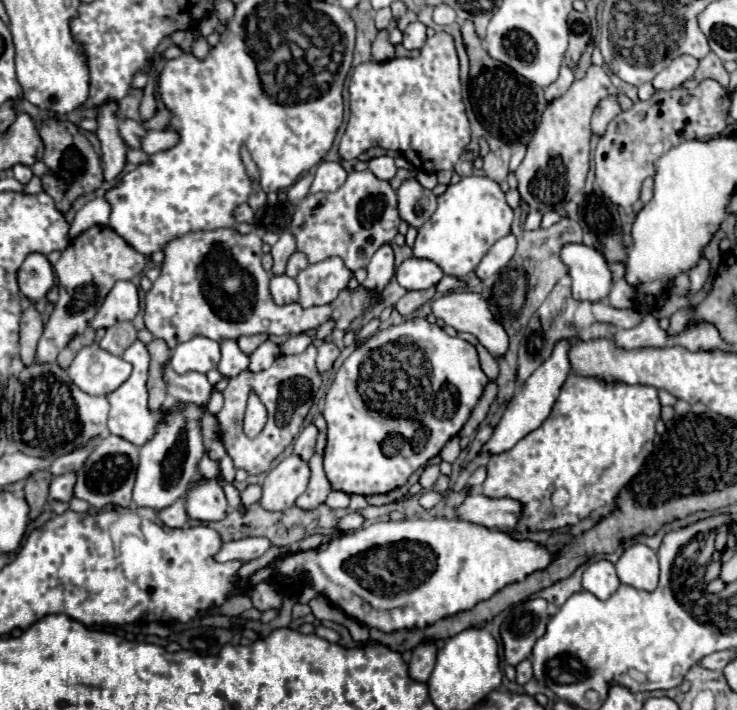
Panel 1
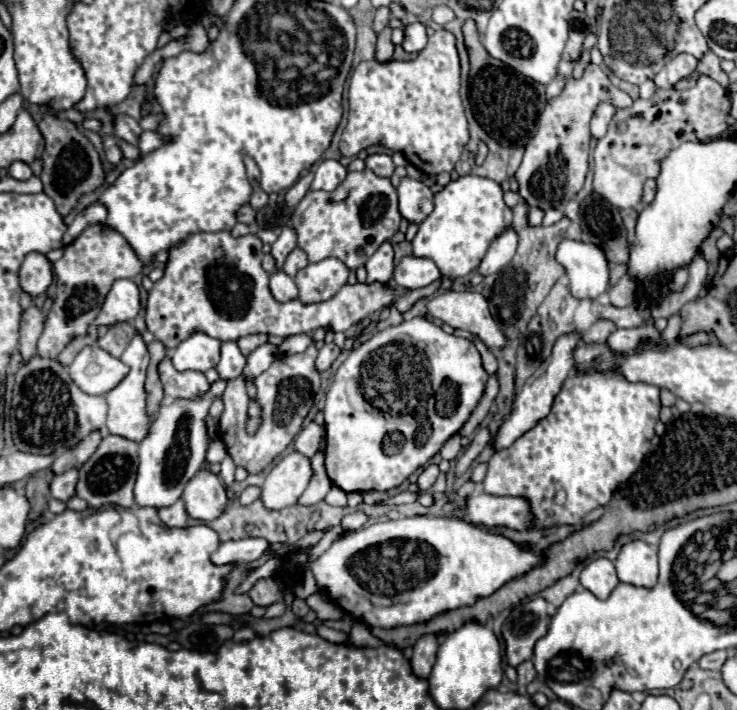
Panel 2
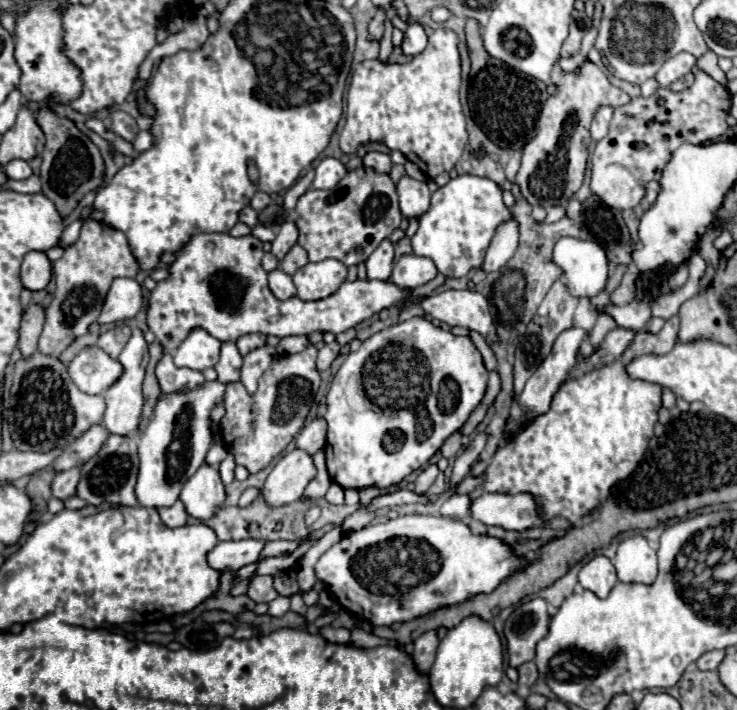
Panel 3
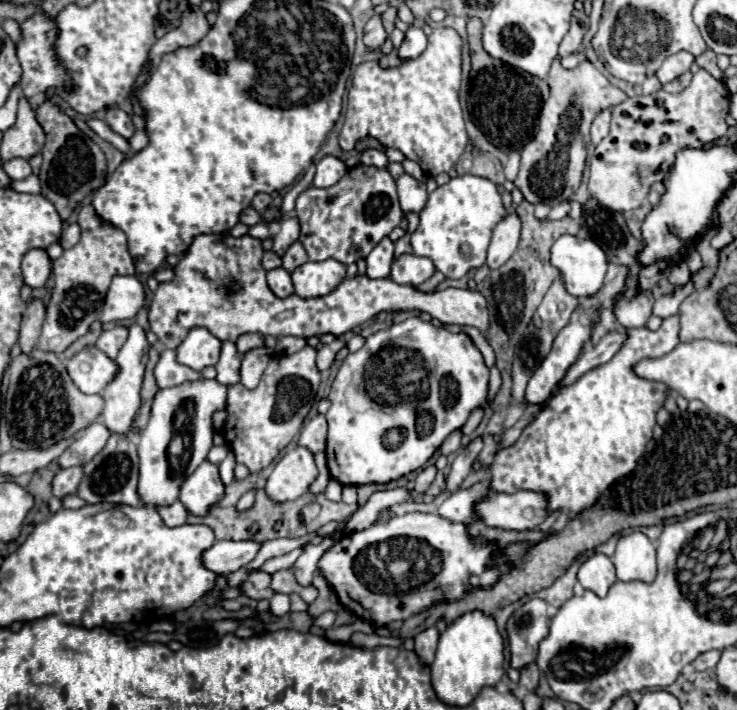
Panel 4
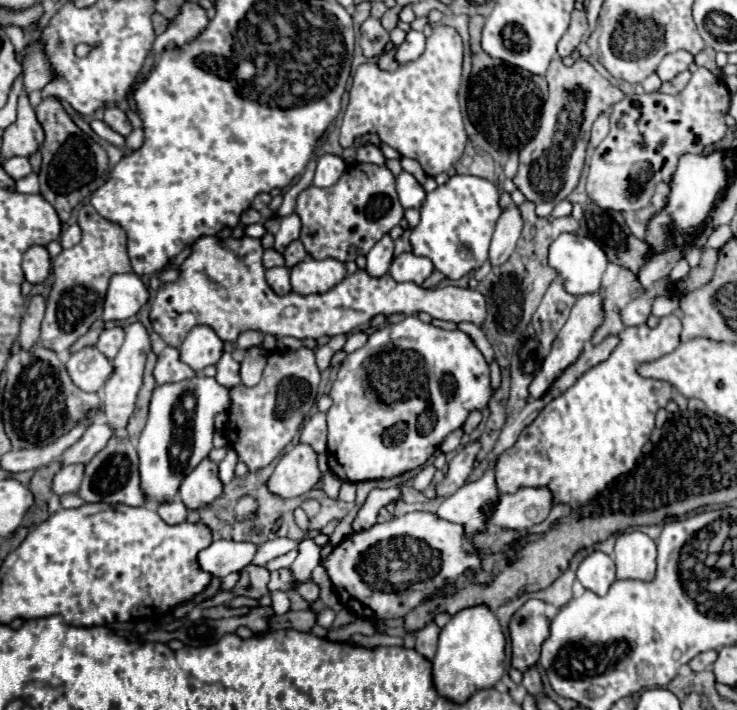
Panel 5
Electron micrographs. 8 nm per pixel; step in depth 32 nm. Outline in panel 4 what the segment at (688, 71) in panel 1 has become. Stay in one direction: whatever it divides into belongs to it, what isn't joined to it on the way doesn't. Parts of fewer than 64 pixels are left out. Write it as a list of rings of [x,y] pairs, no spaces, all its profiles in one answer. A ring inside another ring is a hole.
[[[678,52],[678,54],[674,54],[674,56],[668,56],[668,58],[662,62],[660,70],[656,72],[660,84],[664,86],[664,84],[676,80],[676,78],[682,76],[684,72],[688,72],[688,70],[692,68],[692,64],[694,64],[694,56],[692,56],[690,52]]]

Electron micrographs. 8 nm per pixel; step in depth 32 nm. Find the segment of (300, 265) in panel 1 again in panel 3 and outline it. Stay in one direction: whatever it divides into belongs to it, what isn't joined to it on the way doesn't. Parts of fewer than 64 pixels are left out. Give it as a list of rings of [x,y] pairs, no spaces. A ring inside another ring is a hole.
[[[298,244],[288,252],[288,256],[282,260],[280,268],[286,272],[286,274],[294,274],[298,268],[304,268],[308,264],[308,256],[304,252],[304,248],[300,248]]]

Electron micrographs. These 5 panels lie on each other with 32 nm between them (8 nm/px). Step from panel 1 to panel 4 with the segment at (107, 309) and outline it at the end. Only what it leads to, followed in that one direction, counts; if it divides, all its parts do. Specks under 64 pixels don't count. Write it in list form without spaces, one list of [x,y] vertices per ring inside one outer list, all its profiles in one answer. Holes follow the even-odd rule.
[[[114,276],[106,294],[100,322],[132,320],[144,306],[144,298],[144,286],[136,276]]]

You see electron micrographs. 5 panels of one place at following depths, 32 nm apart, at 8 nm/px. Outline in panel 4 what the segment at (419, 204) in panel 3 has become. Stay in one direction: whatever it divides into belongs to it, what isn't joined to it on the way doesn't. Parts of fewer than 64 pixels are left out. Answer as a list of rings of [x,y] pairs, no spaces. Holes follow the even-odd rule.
[[[402,174],[396,180],[396,186],[398,186],[398,198],[400,198],[400,206],[404,214],[410,214],[410,212],[420,214],[426,208],[428,190],[424,182],[418,182],[416,178]]]

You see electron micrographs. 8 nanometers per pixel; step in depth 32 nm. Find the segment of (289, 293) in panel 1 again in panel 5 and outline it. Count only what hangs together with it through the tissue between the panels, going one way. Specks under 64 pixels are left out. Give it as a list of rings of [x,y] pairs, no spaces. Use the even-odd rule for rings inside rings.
[[[284,266],[266,270],[266,282],[268,282],[270,288],[272,288],[276,294],[280,294],[280,296],[292,292],[292,286],[290,286],[290,270],[284,268]]]

